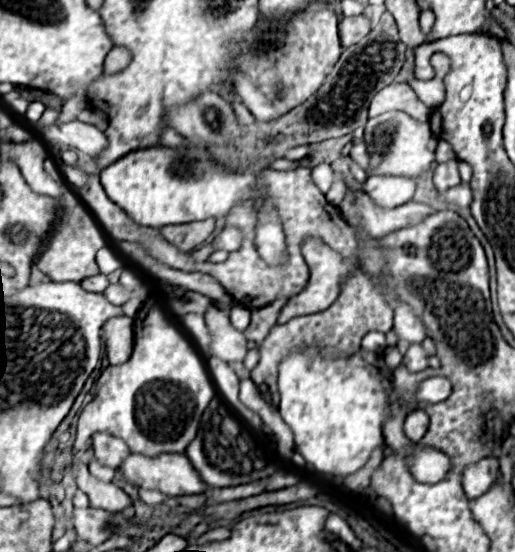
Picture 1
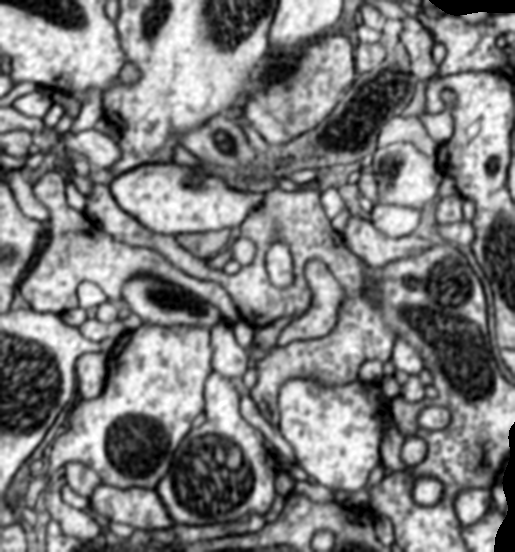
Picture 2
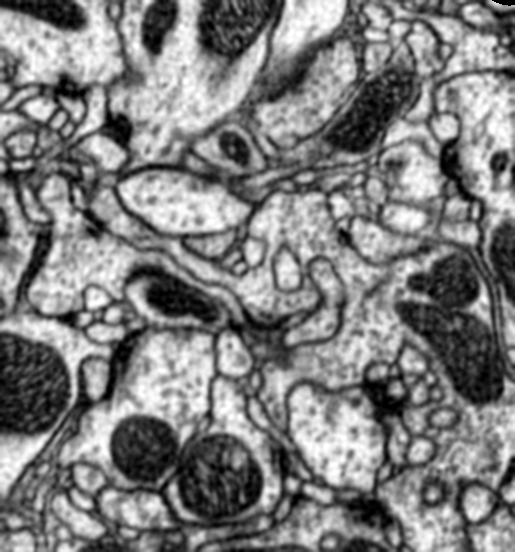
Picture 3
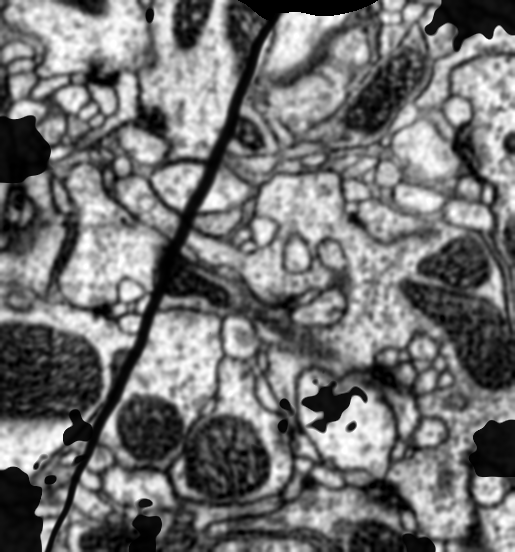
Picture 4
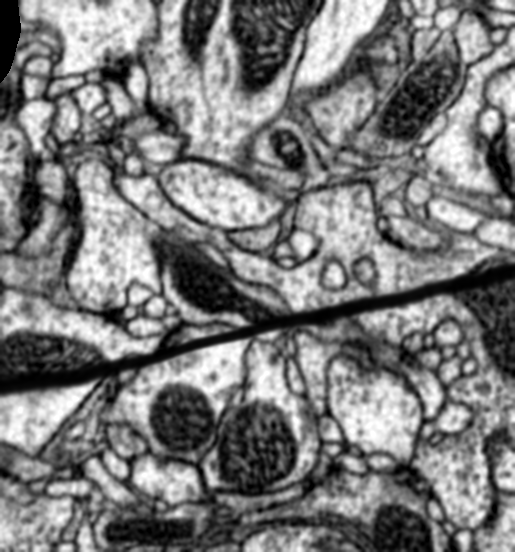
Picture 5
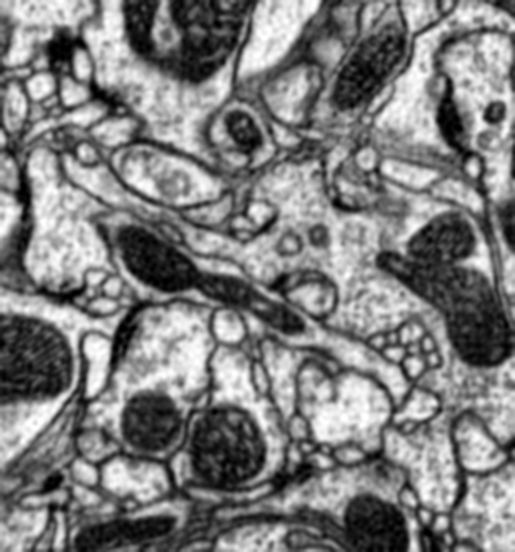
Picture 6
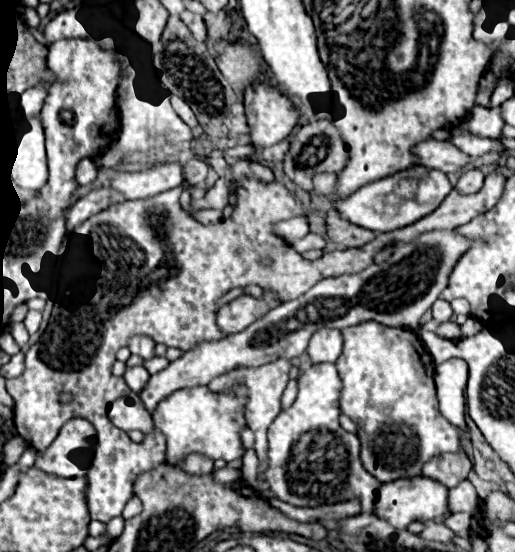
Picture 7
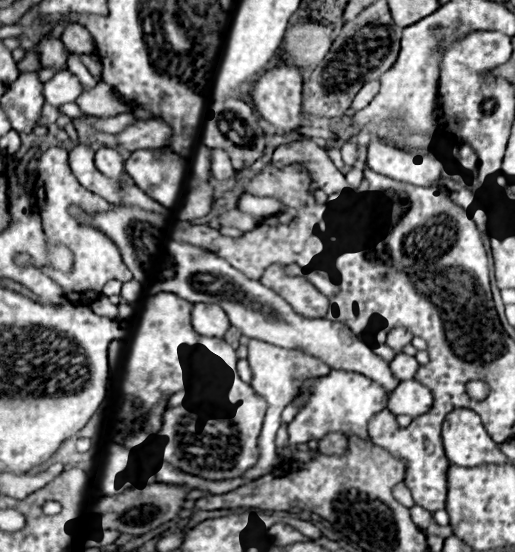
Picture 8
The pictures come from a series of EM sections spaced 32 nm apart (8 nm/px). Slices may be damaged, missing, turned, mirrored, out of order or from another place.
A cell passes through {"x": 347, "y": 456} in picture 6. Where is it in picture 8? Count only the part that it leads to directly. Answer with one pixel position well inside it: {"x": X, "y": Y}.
{"x": 335, "y": 444}

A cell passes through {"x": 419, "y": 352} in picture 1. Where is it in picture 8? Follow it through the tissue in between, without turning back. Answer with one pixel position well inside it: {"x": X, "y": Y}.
{"x": 404, "y": 367}

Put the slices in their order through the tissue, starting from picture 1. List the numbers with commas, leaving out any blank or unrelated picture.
1, 2, 3, 4, 5, 6, 7, 8

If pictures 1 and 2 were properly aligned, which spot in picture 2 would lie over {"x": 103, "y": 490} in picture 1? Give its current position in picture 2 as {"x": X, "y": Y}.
{"x": 75, "y": 520}

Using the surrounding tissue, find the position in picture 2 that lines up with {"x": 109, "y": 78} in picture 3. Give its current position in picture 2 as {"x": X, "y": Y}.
{"x": 104, "y": 75}

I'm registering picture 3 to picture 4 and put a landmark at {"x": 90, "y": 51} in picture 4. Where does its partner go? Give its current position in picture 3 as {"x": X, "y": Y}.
{"x": 60, "y": 62}

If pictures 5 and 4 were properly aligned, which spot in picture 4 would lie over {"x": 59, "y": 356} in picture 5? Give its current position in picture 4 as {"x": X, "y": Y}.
{"x": 49, "y": 345}

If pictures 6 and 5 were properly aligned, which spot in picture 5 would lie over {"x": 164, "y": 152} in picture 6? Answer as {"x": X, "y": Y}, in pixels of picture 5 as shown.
{"x": 213, "y": 172}

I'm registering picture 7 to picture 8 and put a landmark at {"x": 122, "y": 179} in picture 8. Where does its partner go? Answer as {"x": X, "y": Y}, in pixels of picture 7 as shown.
{"x": 454, "y": 199}

